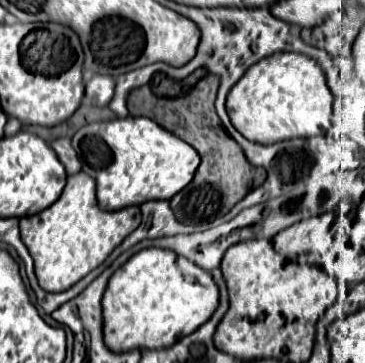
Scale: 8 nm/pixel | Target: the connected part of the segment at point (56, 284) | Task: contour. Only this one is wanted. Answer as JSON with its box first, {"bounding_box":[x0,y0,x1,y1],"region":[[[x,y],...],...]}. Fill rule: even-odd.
{"bounding_box":[19,173,141,293],"region":[[[77,173],[67,177],[61,197],[45,211],[19,219],[21,239],[27,245],[39,285],[49,293],[59,293],[75,285],[95,267],[99,267],[109,253],[141,223],[139,207],[125,207],[119,211],[101,211],[95,199],[95,181]]]}

